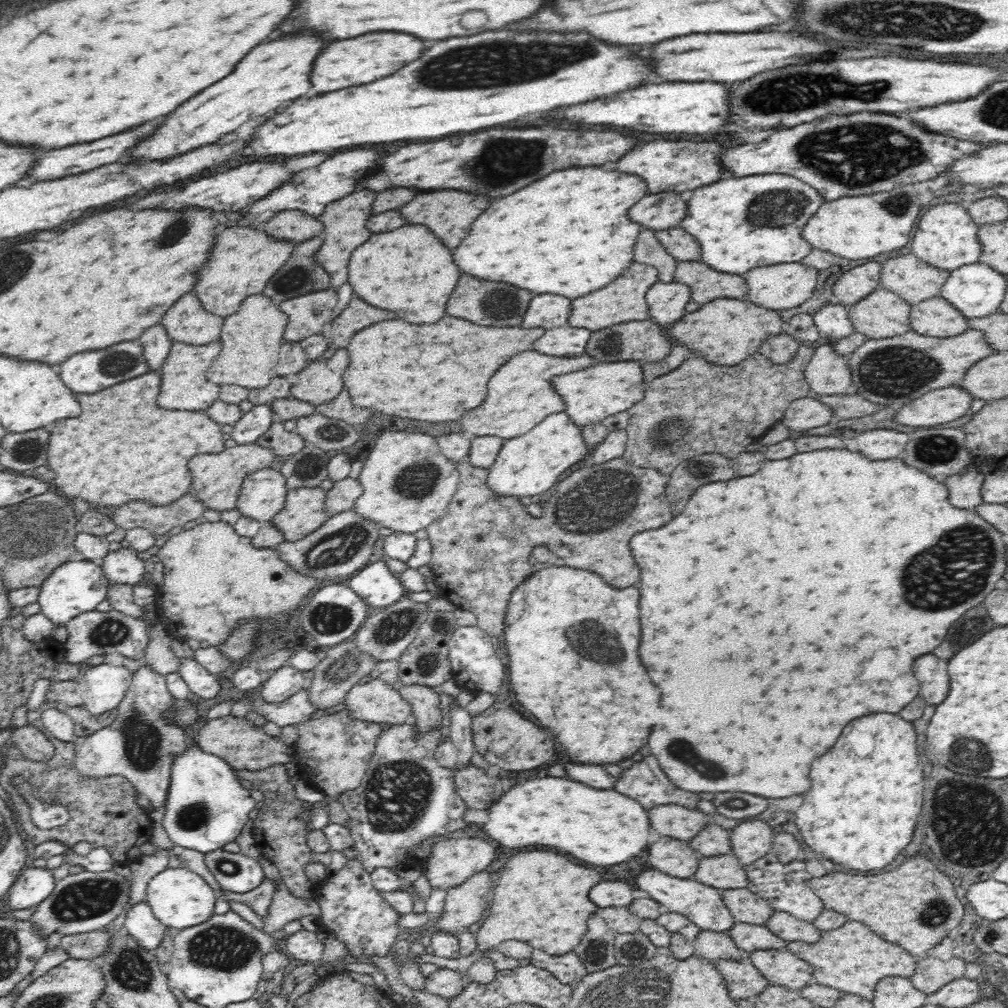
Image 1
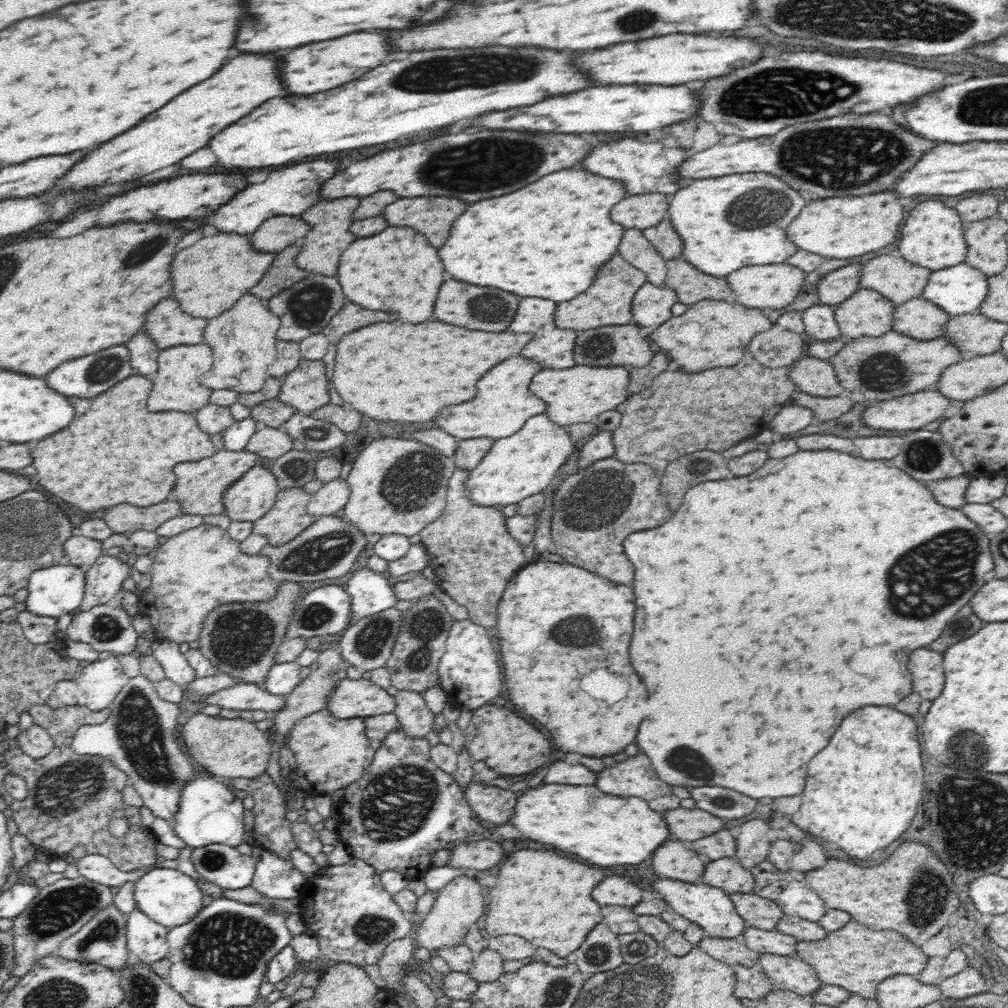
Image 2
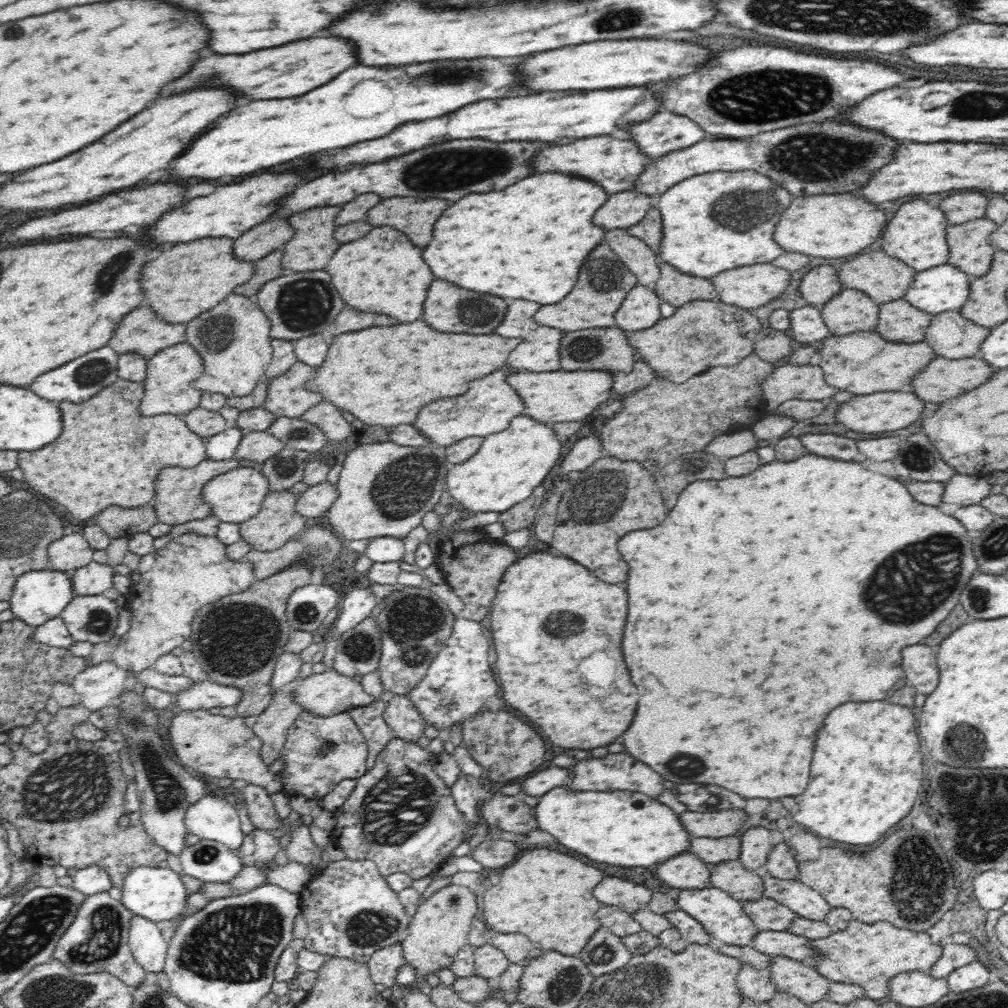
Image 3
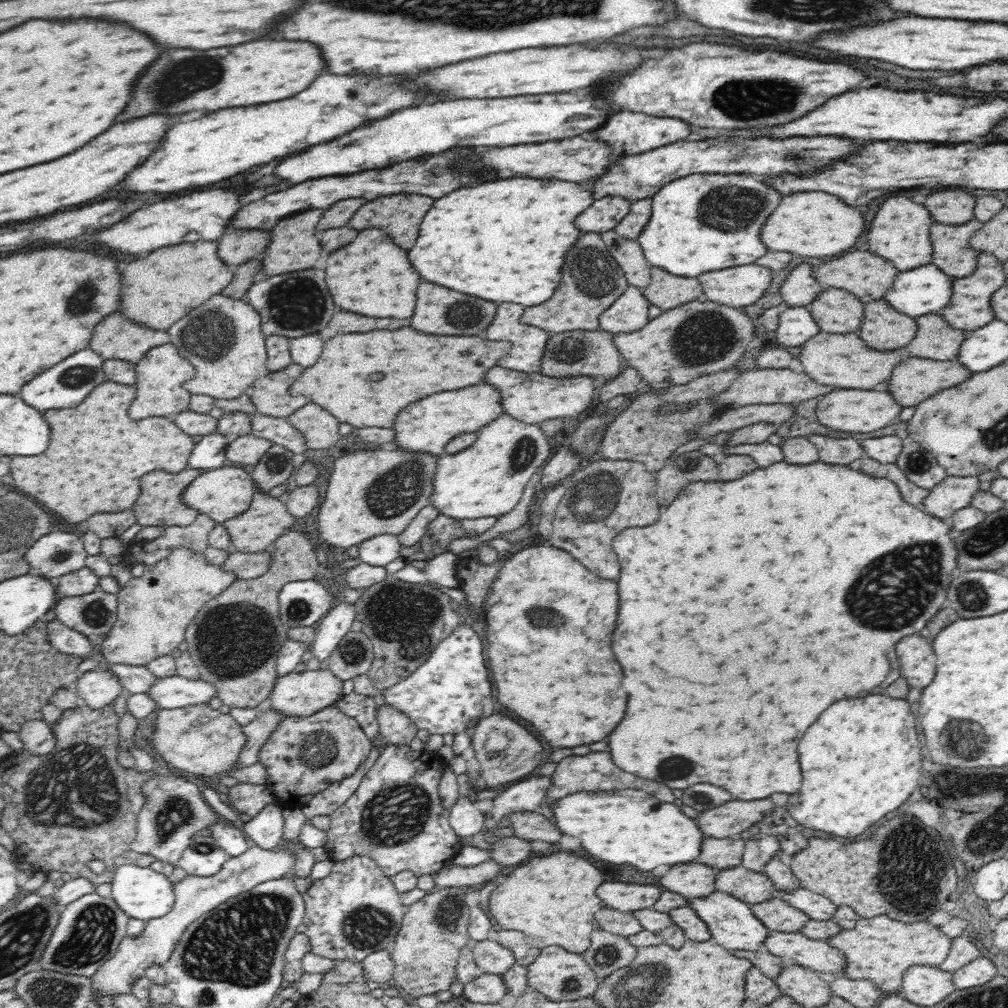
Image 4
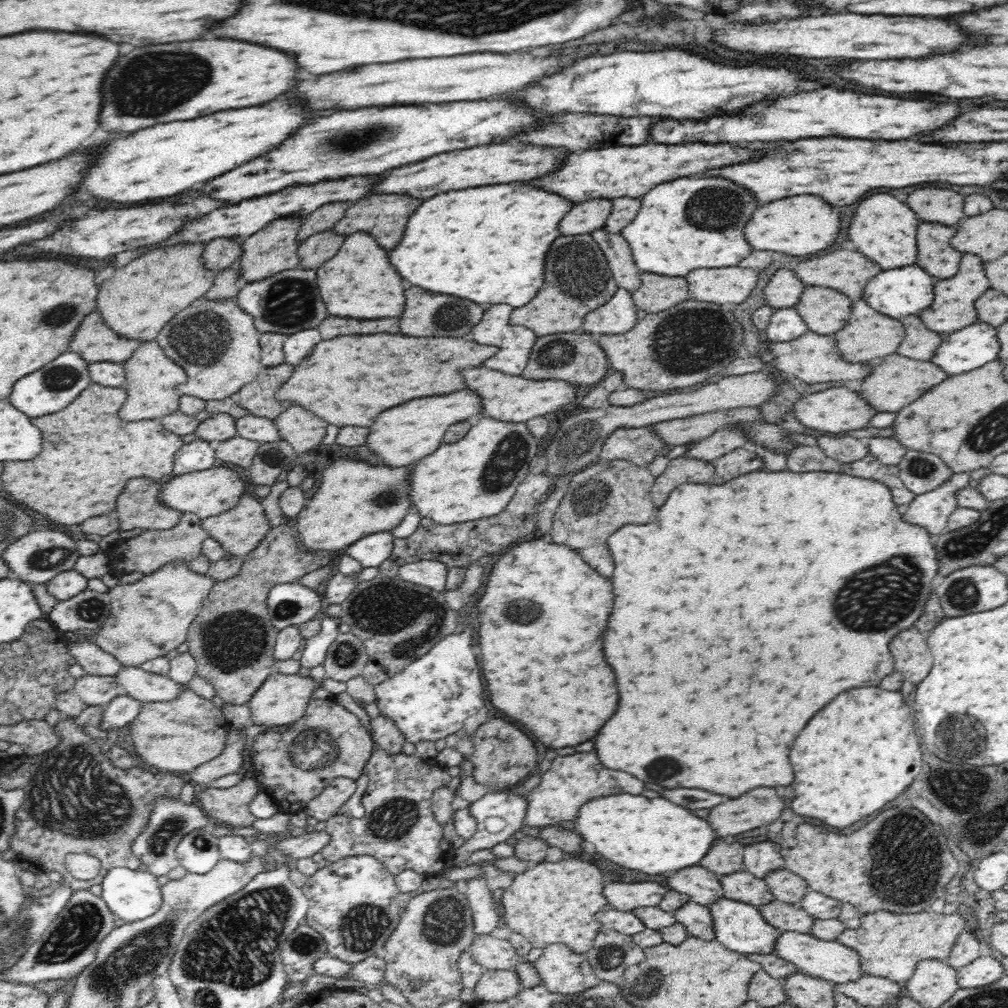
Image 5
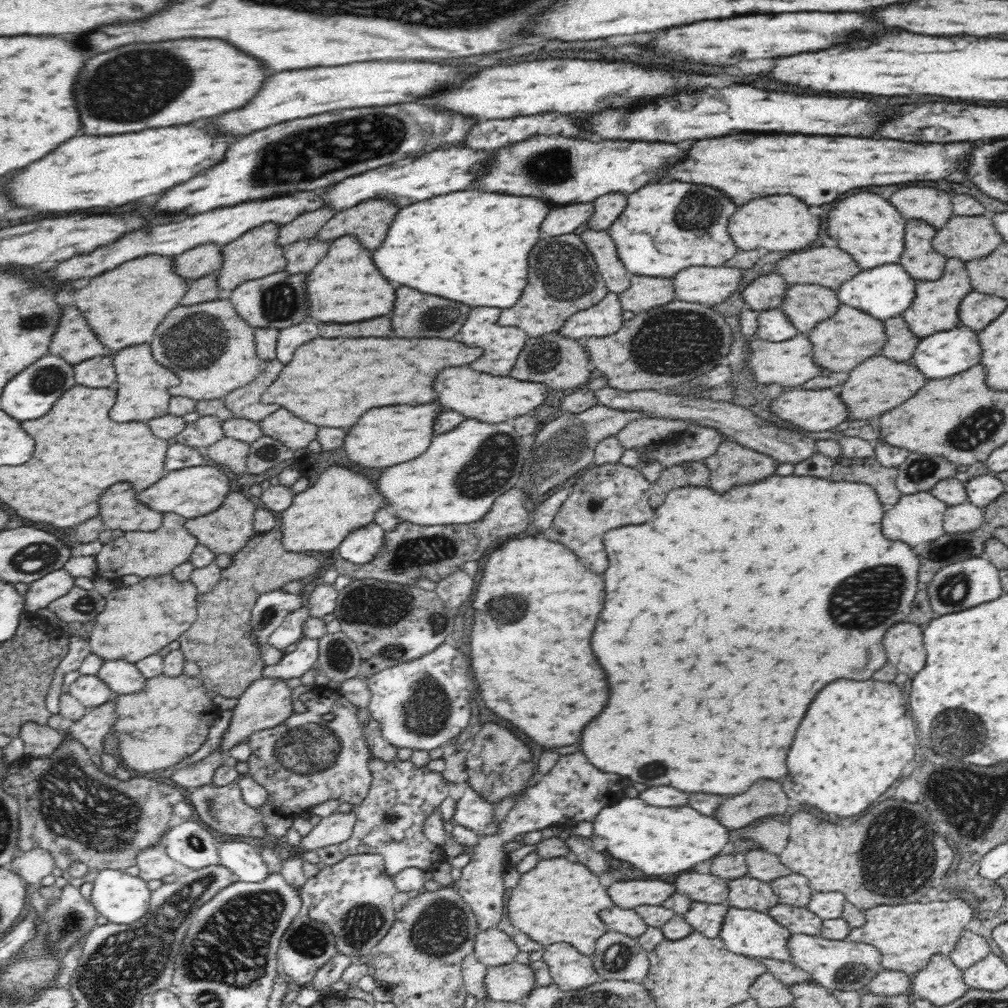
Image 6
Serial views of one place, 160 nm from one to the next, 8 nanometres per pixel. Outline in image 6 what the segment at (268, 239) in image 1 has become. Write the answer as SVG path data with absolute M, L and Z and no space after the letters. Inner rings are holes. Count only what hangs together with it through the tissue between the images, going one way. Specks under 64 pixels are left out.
M144 256L128 264L120 264L112 272L96 276L86 288L74 294L78 310L84 314L100 342L112 352L134 344L152 342L158 324L173 308L181 304L192 282L176 274L170 256Z

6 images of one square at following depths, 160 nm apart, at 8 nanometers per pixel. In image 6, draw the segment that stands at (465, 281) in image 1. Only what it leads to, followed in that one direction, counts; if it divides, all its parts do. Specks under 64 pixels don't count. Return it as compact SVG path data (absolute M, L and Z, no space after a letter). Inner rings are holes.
M404 286L396 290L392 326L396 336L400 338L452 338L460 332L468 314L470 314L470 308L466 304L444 300L440 296L428 296L414 288Z

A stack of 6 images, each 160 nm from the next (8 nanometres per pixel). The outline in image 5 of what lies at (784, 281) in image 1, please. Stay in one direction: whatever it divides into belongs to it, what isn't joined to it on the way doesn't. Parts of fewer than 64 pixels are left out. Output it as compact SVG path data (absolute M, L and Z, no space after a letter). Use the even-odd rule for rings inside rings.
M740 266L702 268L685 278L694 299L726 307L742 304L760 280L759 270Z

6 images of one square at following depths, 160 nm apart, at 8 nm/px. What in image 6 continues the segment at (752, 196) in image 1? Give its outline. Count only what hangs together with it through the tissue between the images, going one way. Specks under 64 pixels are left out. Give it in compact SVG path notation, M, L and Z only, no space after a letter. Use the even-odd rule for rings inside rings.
M652 182L627 200L628 208L607 231L632 276L673 278L688 266L722 266L739 251L728 232L728 221L738 212L738 206L712 186Z

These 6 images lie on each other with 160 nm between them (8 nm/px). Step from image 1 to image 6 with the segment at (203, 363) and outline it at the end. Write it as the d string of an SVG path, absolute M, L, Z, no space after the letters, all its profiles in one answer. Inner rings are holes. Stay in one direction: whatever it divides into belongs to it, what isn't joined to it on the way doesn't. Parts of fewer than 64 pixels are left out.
M140 344L132 348L124 348L113 356L116 374L118 374L118 400L110 412L110 418L116 422L146 422L152 418L160 418L169 413L168 386L180 384L178 376L172 369L166 368L152 356L150 344Z

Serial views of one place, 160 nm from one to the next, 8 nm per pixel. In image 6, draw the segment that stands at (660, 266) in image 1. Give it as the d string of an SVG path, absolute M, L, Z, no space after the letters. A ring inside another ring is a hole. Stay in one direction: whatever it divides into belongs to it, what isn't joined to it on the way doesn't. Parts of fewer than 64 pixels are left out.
M583 228L580 233L581 239L592 253L598 272L607 284L609 292L620 294L628 290L632 284L632 275L626 272L624 264L618 258L616 244L608 231Z

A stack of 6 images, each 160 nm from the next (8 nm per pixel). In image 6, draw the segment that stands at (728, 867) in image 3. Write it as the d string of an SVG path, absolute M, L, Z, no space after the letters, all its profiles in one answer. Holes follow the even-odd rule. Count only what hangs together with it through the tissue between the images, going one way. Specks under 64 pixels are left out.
M736 878L736 880L730 880L728 886L730 886L728 902L732 906L766 912L768 908L779 904L778 896L768 882L755 878Z

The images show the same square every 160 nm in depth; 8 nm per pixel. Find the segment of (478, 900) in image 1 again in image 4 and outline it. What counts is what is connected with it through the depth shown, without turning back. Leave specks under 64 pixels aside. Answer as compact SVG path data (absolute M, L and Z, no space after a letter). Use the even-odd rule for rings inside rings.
M460 887L434 888L420 902L406 910L391 948L395 964L393 978L406 997L418 998L448 990L454 982L461 950L471 945L469 936L470 911L466 904L466 889Z

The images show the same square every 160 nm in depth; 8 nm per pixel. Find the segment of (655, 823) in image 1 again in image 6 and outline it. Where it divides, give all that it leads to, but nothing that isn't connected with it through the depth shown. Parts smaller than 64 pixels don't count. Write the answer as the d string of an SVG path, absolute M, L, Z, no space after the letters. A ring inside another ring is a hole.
M758 780L748 792L726 800L718 808L716 820L720 820L728 830L738 830L764 816L784 814L788 802L790 800L778 782Z

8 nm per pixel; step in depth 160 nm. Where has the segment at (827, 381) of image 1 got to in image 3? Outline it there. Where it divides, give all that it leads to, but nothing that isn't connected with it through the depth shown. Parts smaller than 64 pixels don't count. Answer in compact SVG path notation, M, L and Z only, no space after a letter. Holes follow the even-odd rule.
M777 364L772 374L761 384L767 412L775 410L783 402L800 398L802 400L830 399L839 389L830 386L824 378L822 367L815 364Z

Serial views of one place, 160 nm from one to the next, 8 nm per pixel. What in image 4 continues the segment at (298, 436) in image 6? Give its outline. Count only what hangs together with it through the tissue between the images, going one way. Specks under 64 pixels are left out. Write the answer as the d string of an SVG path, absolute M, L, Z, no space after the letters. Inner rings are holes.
M306 404L286 420L304 435L309 448L328 448L342 436L339 433L338 420L318 404Z

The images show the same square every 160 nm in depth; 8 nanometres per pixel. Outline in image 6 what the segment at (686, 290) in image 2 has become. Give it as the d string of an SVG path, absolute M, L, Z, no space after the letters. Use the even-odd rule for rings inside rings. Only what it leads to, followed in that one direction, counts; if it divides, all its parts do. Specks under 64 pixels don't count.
M639 275L632 276L631 280L631 287L619 294L625 311L646 312L676 299L673 280L658 280L656 277Z

